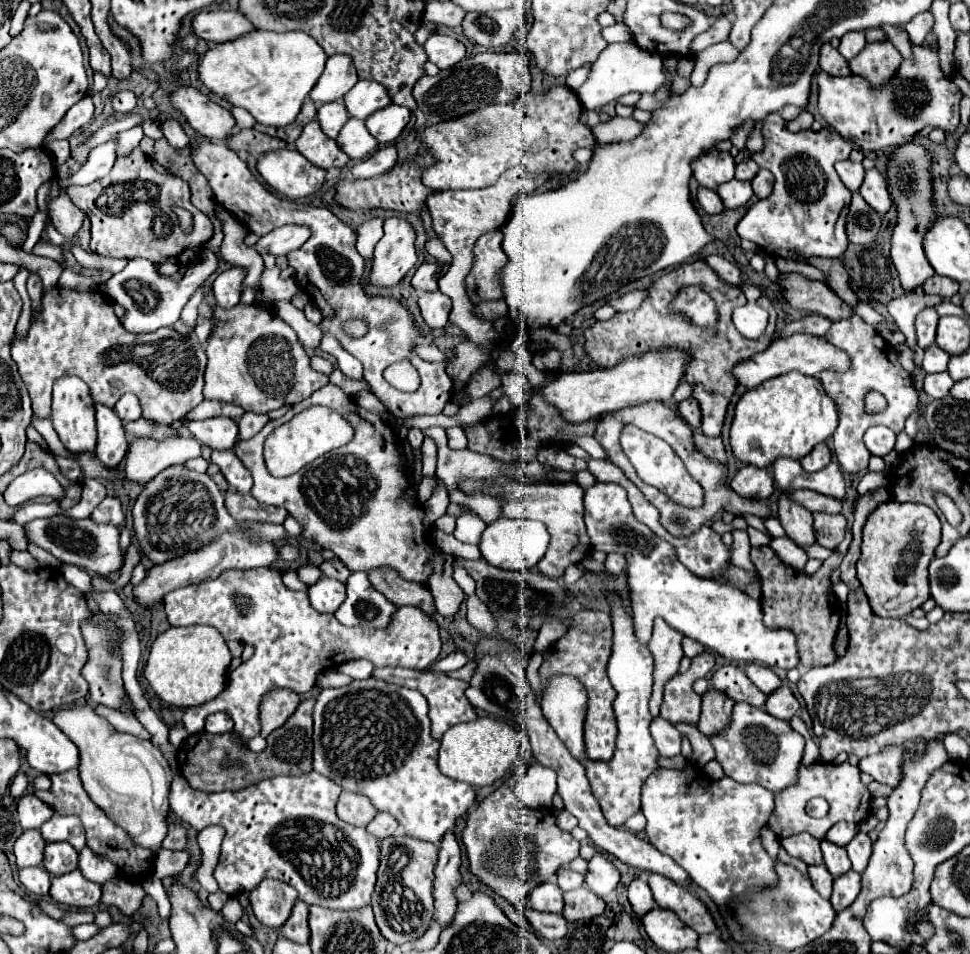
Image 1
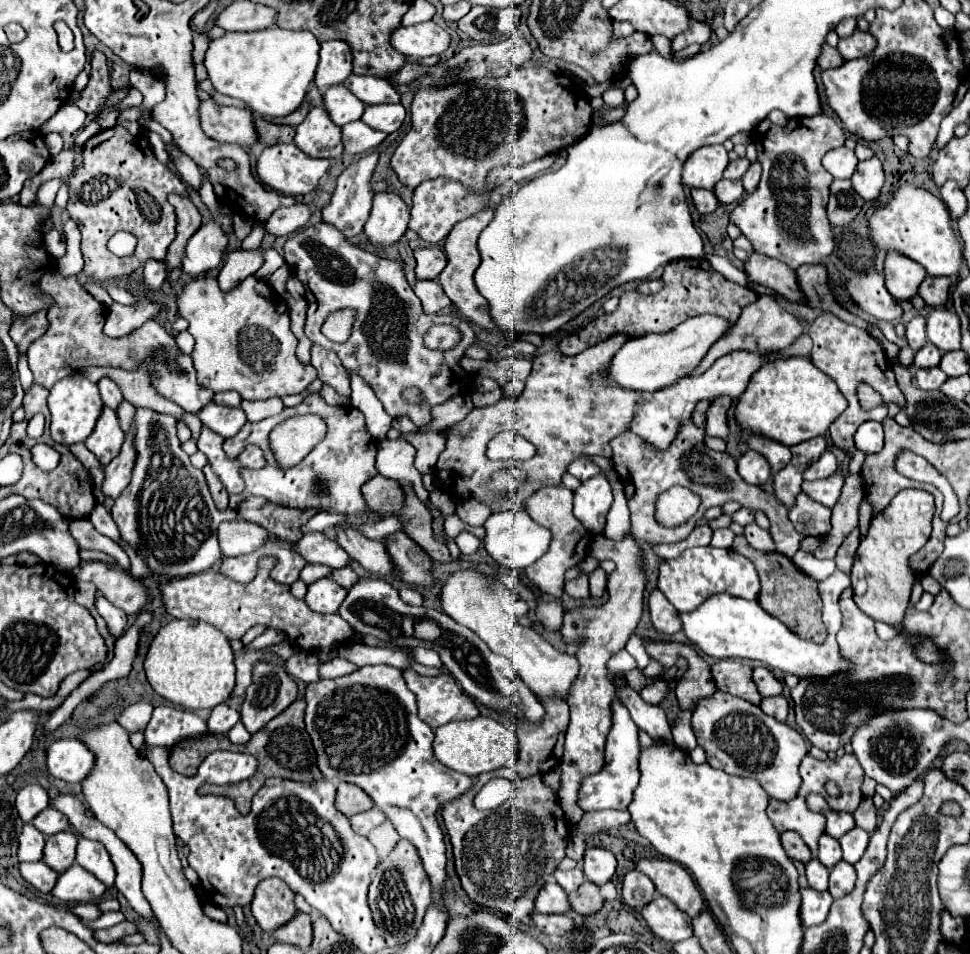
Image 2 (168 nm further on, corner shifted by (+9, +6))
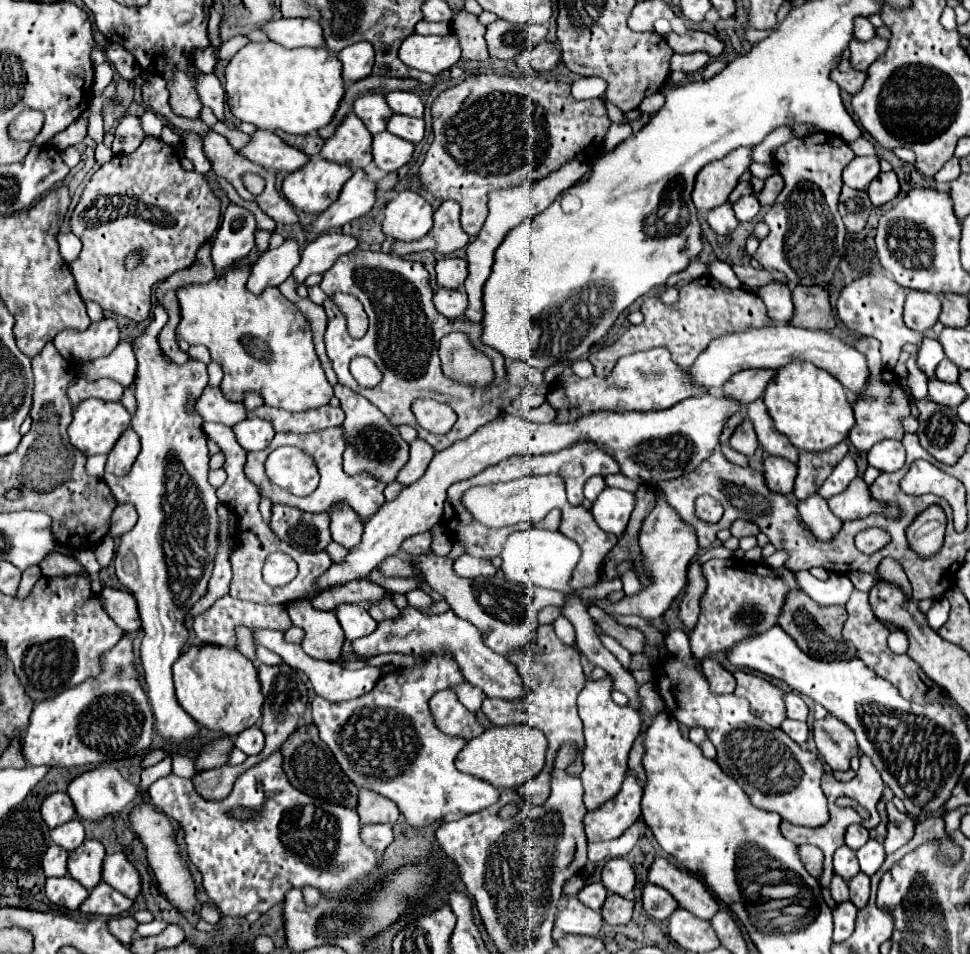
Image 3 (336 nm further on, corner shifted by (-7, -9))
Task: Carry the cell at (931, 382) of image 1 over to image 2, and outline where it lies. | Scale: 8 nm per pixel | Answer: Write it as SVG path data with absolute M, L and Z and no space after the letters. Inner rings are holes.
M932 367L932 369L916 369L916 371L914 371L914 377L916 377L918 387L920 387L920 389L926 389L926 391L940 389L940 385L948 379L948 375L946 375L940 367Z

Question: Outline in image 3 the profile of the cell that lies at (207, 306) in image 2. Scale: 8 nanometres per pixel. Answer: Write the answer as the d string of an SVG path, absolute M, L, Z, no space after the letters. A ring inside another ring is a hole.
M250 266L230 268L208 284L192 284L180 288L178 300L182 308L182 322L176 334L188 344L202 344L210 350L212 360L218 362L224 370L224 380L220 384L222 394L232 402L242 402L246 392L256 392L264 398L264 404L282 410L310 410L328 404L334 396L334 390L326 380L324 370L320 368L306 318L296 310L296 306L288 298L282 296L278 288L268 288L260 296L250 294L246 290L248 268Z

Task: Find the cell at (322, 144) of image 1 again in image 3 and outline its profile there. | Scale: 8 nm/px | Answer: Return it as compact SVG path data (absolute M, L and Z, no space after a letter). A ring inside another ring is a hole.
M350 112L336 132L324 142L320 158L346 164L352 172L368 166L372 162L372 134L364 128L362 120Z

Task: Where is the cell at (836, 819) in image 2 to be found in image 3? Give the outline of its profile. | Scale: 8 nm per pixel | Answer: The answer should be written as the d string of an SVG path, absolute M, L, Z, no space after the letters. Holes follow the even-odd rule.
M852 824L846 830L846 846L850 850L858 850L868 842L868 830L862 824Z

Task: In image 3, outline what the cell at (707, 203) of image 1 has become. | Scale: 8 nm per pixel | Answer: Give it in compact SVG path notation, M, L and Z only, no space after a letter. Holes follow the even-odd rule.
M722 204L714 210L710 210L706 214L706 220L710 224L710 228L716 232L716 234L730 234L732 230L736 230L738 226L738 220L734 216L734 210L732 210L732 204Z

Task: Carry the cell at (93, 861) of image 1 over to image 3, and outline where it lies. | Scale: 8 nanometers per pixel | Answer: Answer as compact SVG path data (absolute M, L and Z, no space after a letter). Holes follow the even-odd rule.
M122 852L108 854L104 858L102 880L130 900L134 900L140 892L140 874Z

